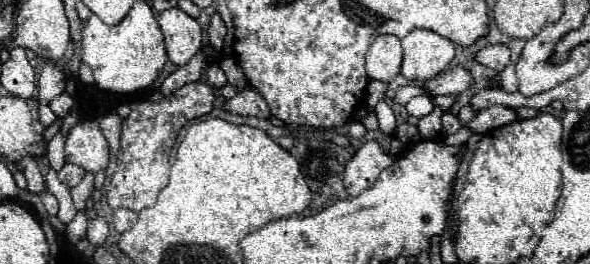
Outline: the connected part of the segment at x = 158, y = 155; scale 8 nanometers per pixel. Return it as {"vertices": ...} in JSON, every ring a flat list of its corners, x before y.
{"vertices":[[205,81,187,83,181,89,177,89,173,93,167,93,161,99,157,99,157,101,139,101,139,103,135,103,133,111,129,113,129,117,123,123,121,151,117,153,117,171,111,175,109,185,105,187,107,203,113,209,119,209,119,207,133,209,137,213,137,219,139,219,141,209,153,207,155,201,157,201,157,195,167,187,167,177,169,177,169,169,171,169,171,165,169,165,169,153,171,153,171,149,175,145,175,139,177,139,179,131,185,127,187,121,193,121,197,117,203,117,203,115,211,113,213,111,213,103,215,103,213,87,207,85]]}

